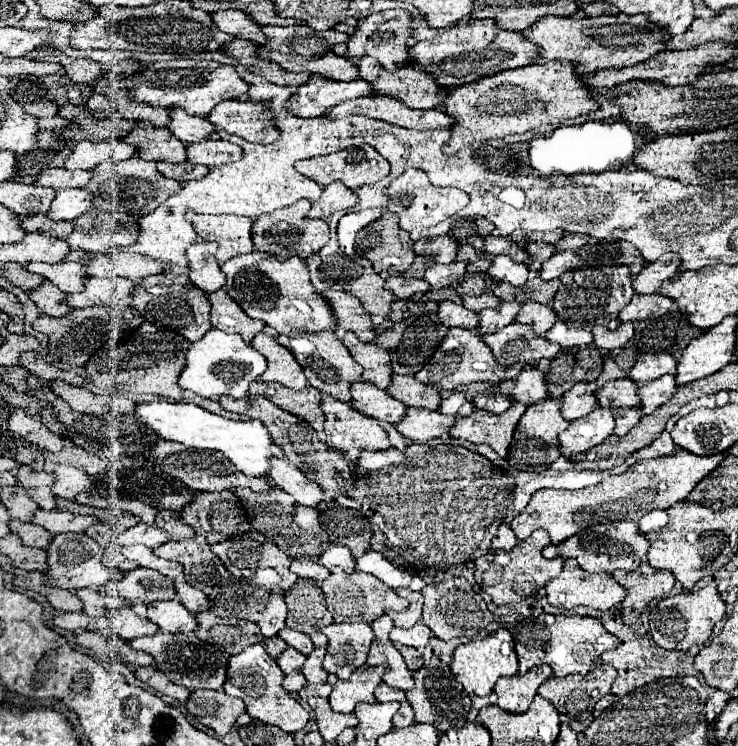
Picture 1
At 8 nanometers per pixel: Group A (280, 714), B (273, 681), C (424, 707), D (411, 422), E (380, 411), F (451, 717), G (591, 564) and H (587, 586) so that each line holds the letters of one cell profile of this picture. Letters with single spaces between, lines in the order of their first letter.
A B
C F
D
E
G
H

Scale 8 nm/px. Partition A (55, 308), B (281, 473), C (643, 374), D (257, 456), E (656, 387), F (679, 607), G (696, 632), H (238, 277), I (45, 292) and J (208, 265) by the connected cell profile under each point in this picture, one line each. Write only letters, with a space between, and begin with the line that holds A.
A I
B
C
D
E
F G
H
J

